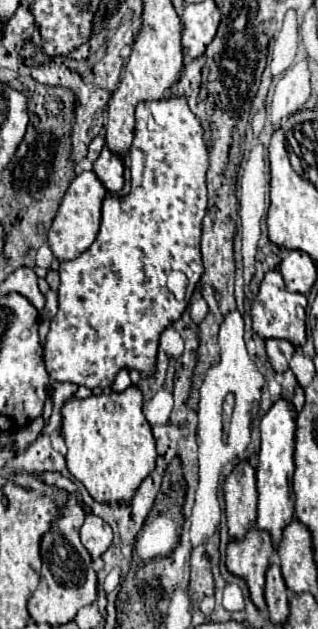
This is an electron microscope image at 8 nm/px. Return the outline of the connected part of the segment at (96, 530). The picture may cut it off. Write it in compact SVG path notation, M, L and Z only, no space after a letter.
M89 513L85 517L85 523L81 527L81 543L91 553L93 559L101 557L113 543L113 531L111 527L97 515Z

